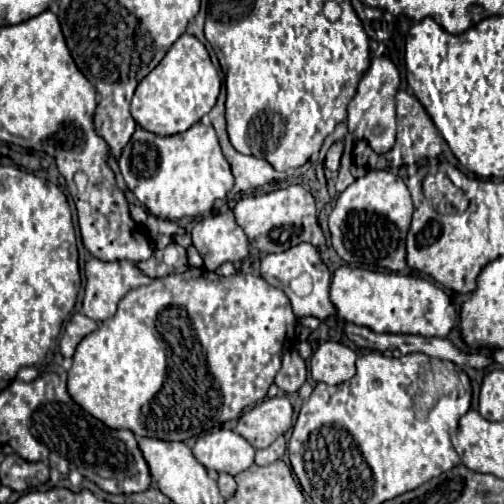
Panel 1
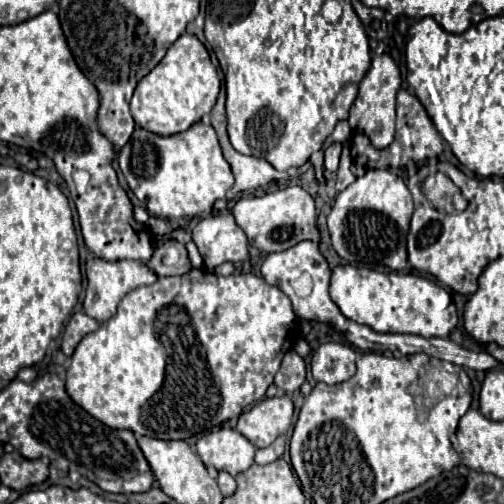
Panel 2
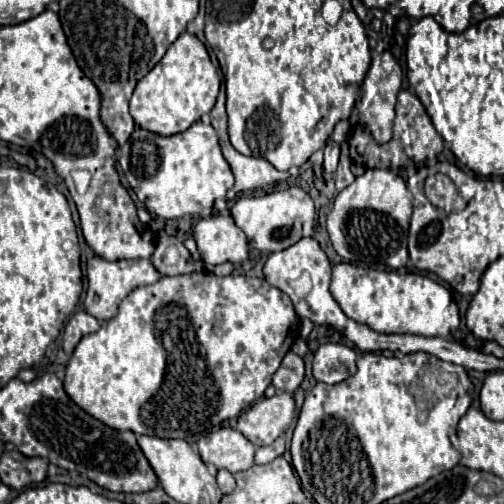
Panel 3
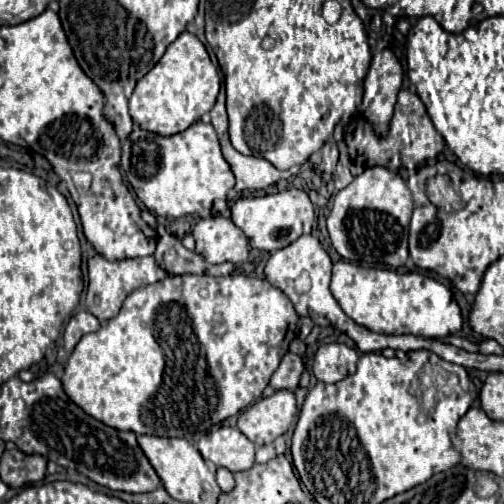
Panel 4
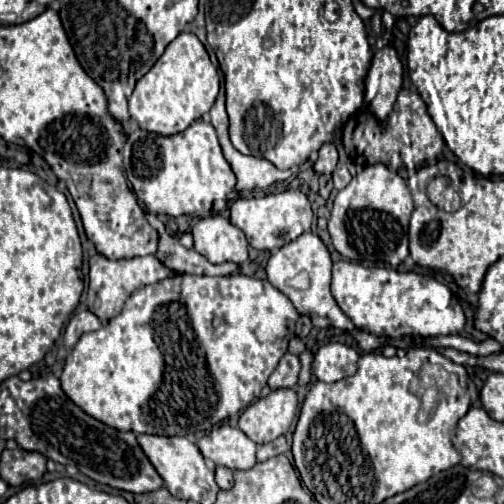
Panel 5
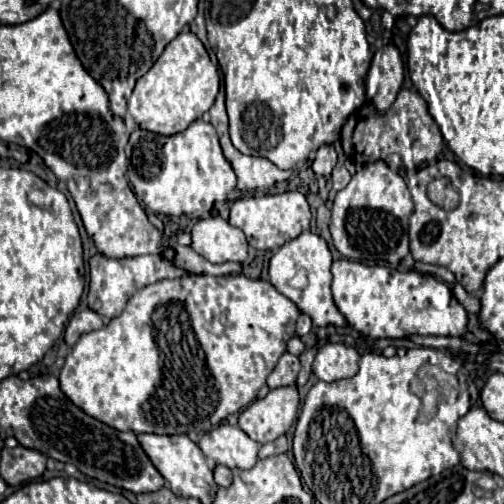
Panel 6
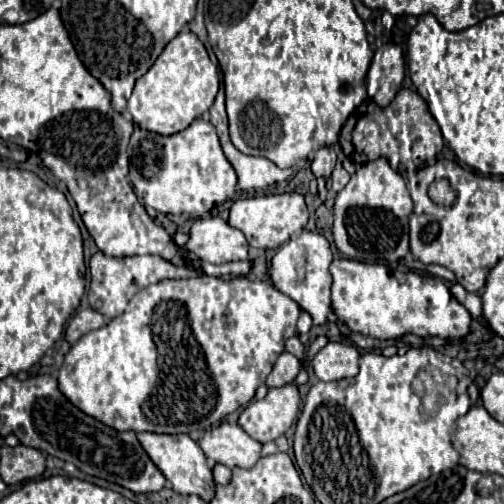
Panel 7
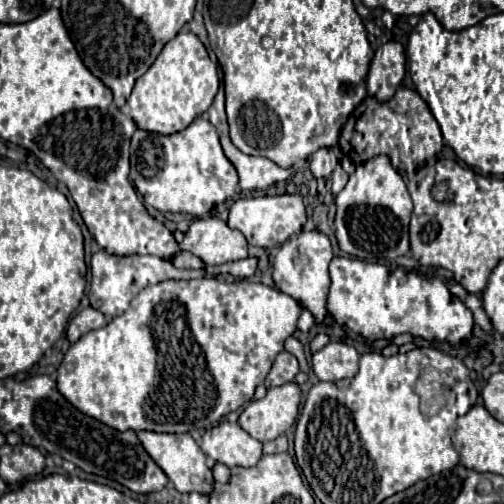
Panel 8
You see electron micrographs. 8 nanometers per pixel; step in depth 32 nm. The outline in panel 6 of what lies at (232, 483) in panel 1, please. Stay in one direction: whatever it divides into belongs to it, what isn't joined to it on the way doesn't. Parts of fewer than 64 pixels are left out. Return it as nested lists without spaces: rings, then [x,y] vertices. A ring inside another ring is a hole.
[[[216,466],[214,468],[214,482],[218,484],[218,486],[228,486],[228,484],[232,484],[232,472],[230,472],[230,468],[226,468],[226,466]]]

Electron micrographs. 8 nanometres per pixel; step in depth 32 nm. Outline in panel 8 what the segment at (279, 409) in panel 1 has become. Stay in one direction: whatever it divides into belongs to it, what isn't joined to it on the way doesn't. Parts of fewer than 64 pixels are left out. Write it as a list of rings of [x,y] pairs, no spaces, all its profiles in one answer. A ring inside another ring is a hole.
[[[296,382],[270,388],[262,400],[252,400],[238,418],[238,424],[256,440],[268,442],[284,434],[298,418],[300,388]]]

